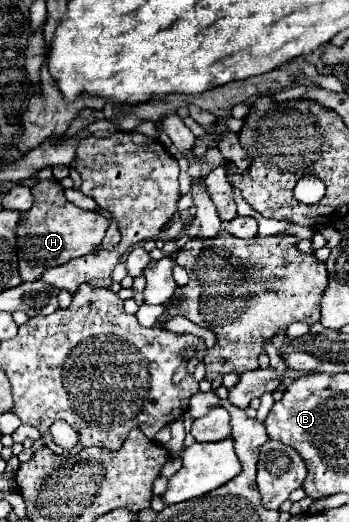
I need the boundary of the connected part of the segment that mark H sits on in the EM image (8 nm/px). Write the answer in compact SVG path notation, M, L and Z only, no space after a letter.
M38 180L32 186L32 196L34 204L28 212L22 214L16 228L18 270L24 282L34 282L48 268L96 252L110 226L110 220L104 218L102 214L86 212L70 204L64 196L64 188L56 180Z

